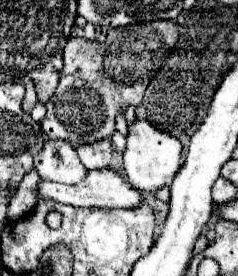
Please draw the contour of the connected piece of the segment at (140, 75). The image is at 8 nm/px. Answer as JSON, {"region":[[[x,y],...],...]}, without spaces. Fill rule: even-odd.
{"region":[[[149,21],[149,23],[133,23],[129,27],[117,27],[107,33],[107,39],[103,43],[71,37],[63,49],[63,69],[59,73],[57,91],[53,99],[47,103],[47,115],[41,121],[45,135],[49,139],[69,141],[73,147],[77,147],[79,143],[93,143],[111,137],[115,133],[117,111],[127,109],[129,105],[137,107],[141,103],[149,81],[161,69],[169,49],[177,43],[177,39],[179,39],[177,23],[173,21]]]}

